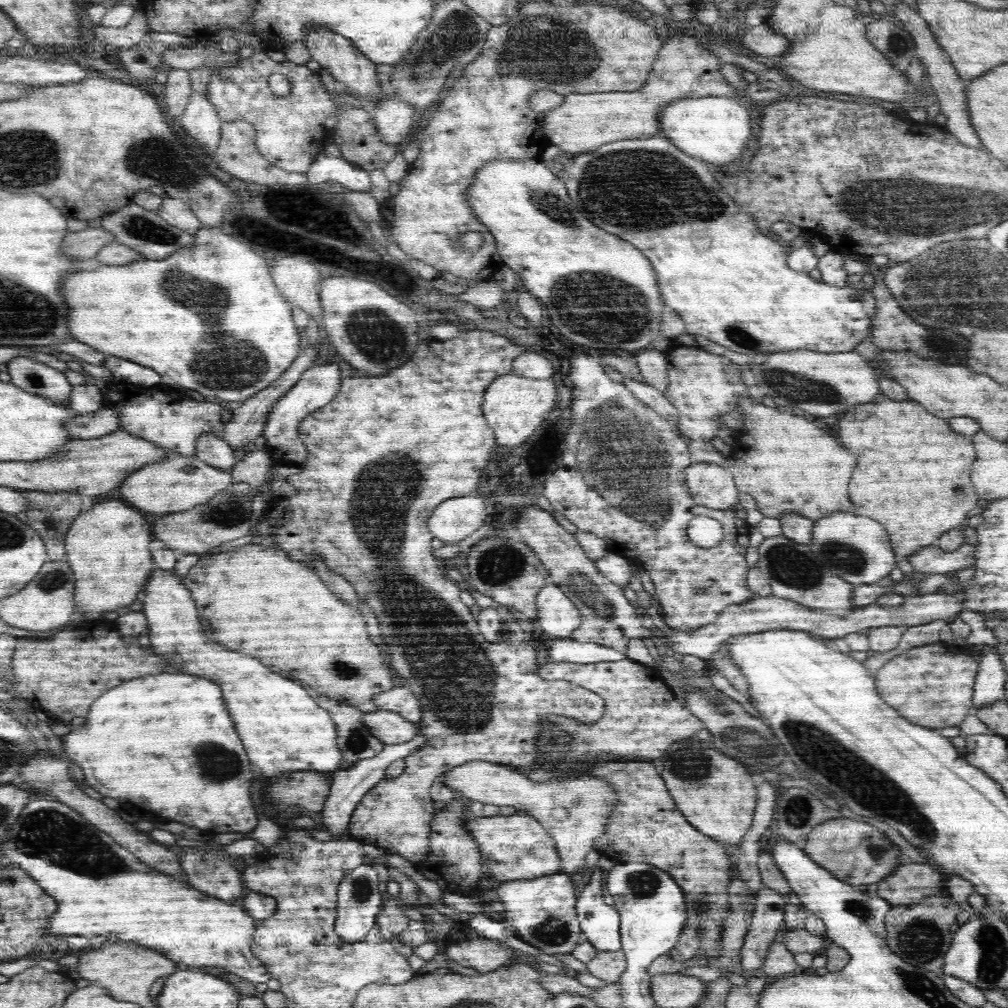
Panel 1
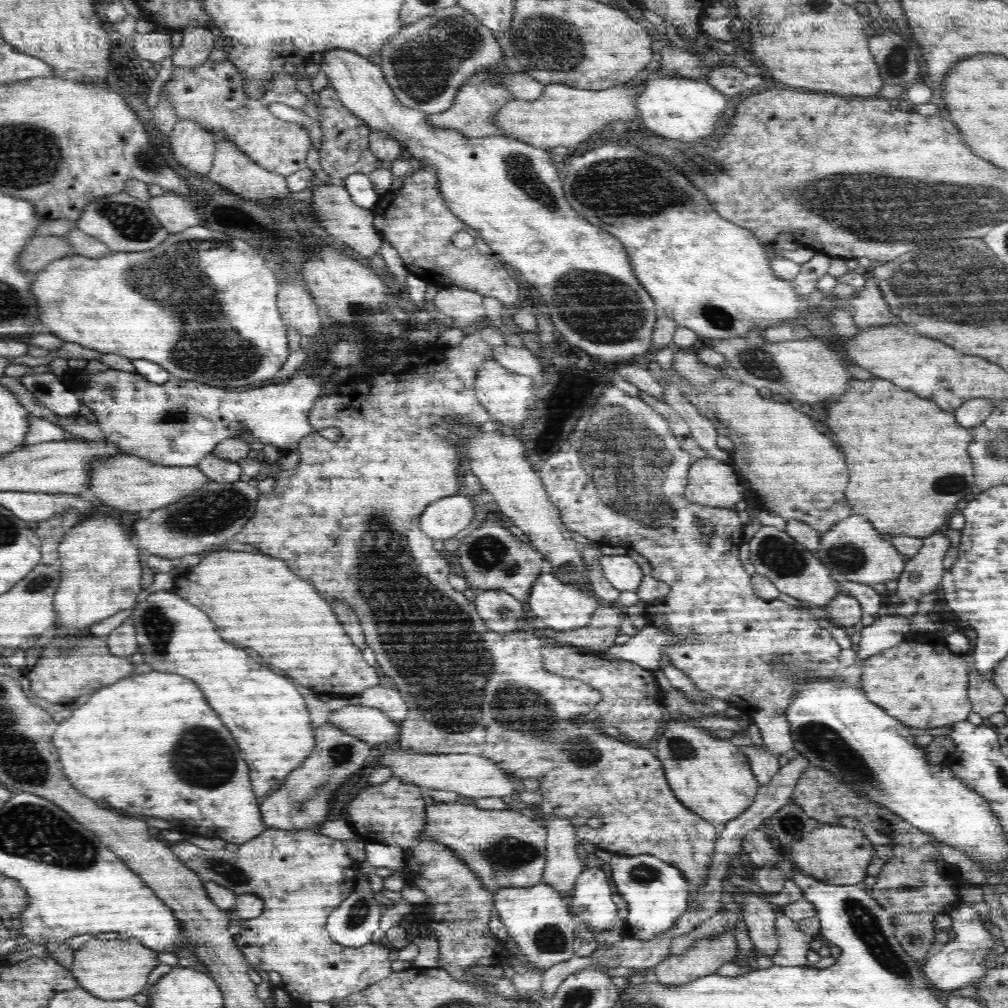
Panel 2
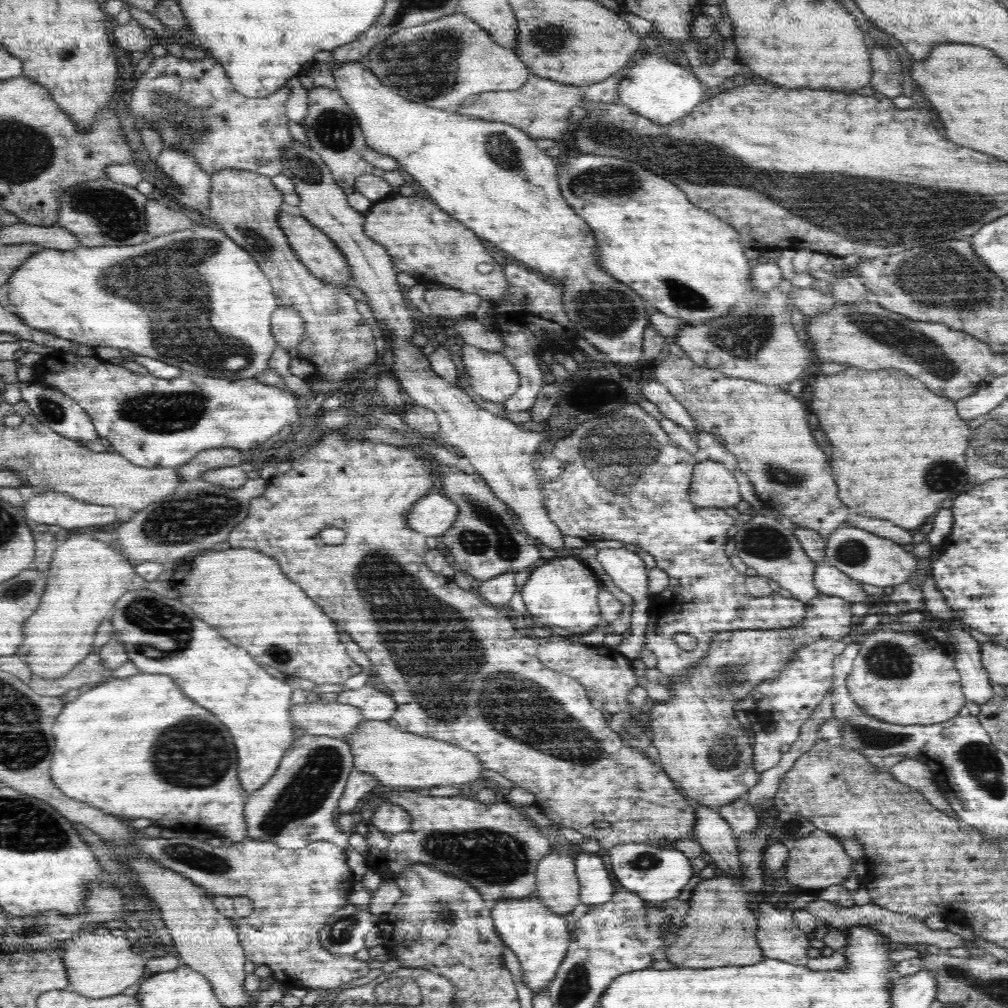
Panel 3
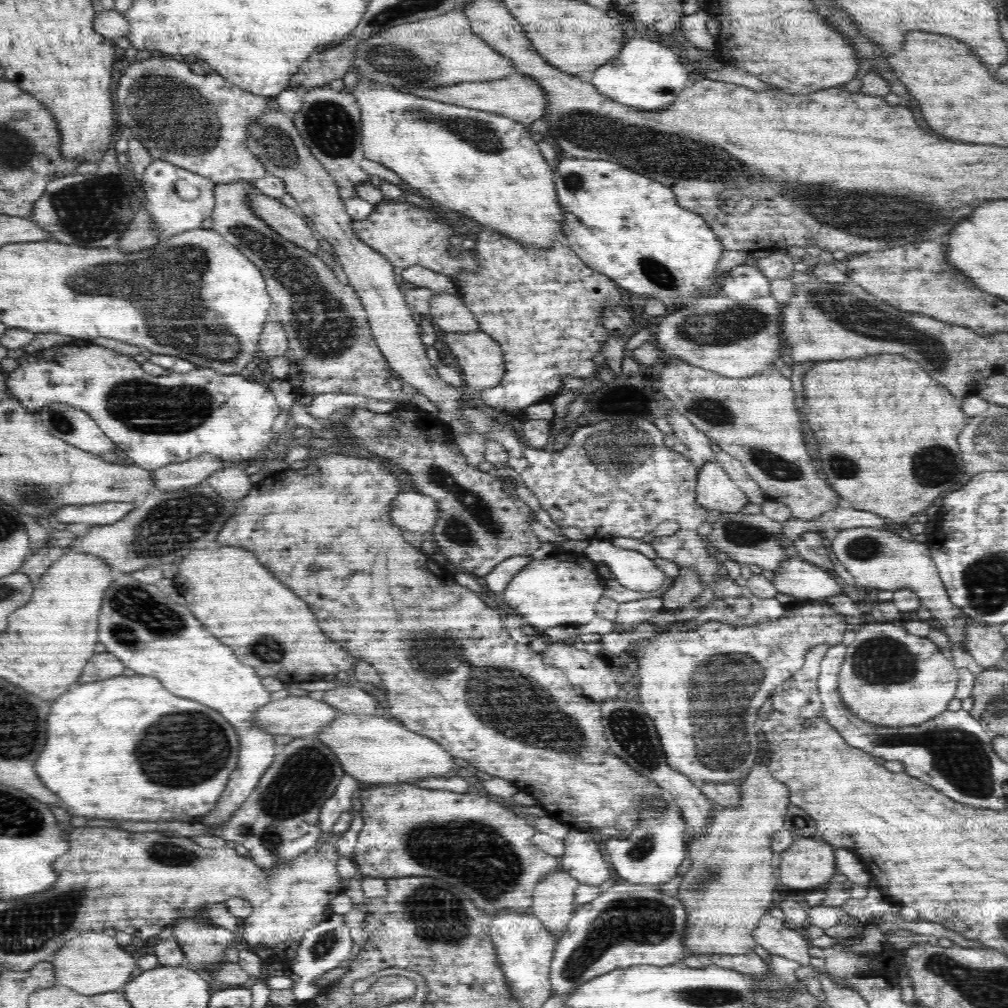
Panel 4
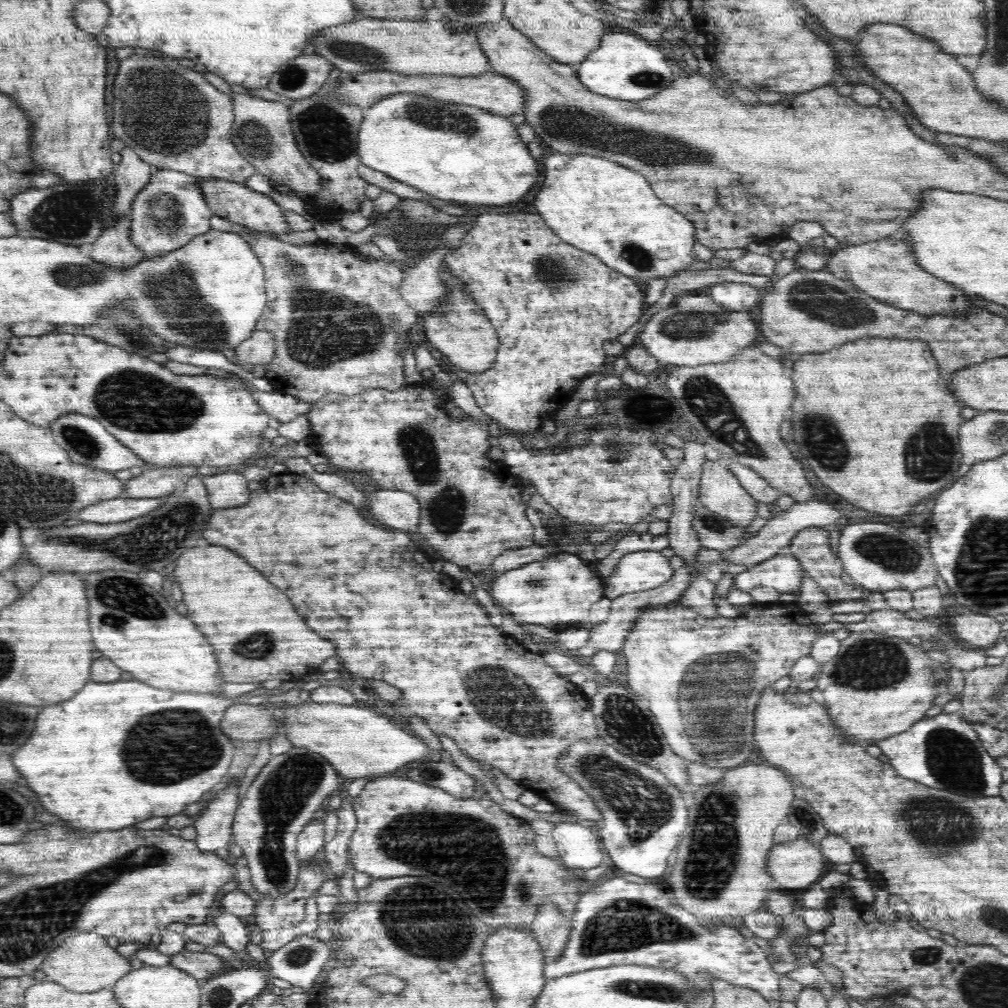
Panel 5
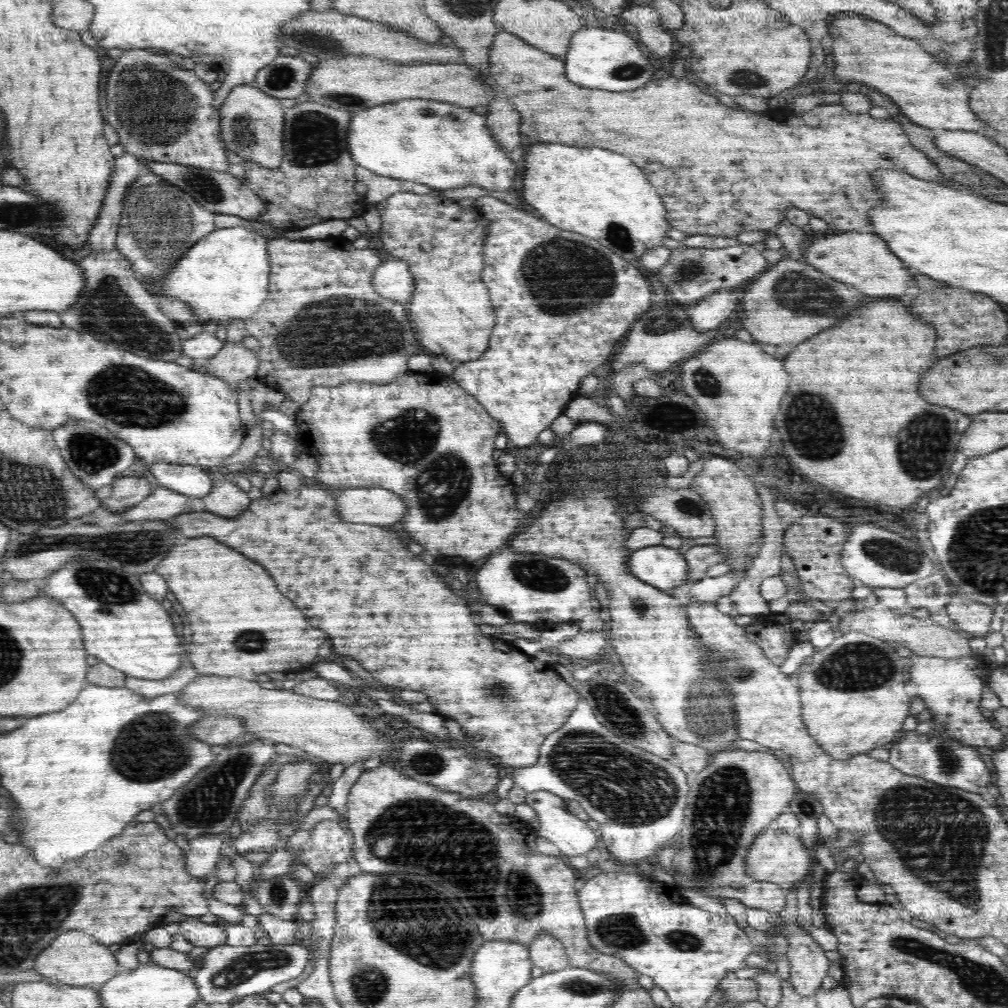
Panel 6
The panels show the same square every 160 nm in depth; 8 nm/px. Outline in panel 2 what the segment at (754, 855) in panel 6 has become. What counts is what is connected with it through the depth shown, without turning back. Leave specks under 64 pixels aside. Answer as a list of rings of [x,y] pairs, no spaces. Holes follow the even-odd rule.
[[[820,824],[804,838],[793,843],[791,868],[802,871],[818,881],[832,883],[832,885],[848,886],[862,882],[868,875],[866,870],[874,860],[876,850],[872,842],[864,836],[862,828],[850,829],[842,825]]]

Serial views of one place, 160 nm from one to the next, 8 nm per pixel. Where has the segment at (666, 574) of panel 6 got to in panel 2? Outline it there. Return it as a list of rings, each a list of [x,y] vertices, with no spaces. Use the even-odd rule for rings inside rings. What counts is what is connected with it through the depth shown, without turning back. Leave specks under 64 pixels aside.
[[[626,555],[603,556],[601,566],[605,578],[614,588],[636,591],[644,576],[640,566]]]

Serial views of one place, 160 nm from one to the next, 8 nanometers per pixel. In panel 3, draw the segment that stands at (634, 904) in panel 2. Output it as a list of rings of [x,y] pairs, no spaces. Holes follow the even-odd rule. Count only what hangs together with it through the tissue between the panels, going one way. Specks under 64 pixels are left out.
[[[645,841],[638,844],[620,844],[610,850],[610,862],[612,862],[612,872],[618,878],[622,887],[630,892],[636,893],[644,902],[651,906],[665,906],[665,902],[671,898],[678,898],[684,886],[690,882],[693,876],[691,860],[677,849],[660,850],[660,846],[648,845]]]

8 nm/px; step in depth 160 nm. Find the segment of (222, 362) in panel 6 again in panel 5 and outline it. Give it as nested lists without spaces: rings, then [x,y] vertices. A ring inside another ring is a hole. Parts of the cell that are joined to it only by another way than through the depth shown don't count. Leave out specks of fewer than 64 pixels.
[[[268,330],[256,331],[252,337],[234,348],[235,356],[243,370],[251,372],[258,364],[267,365],[276,356],[276,341]]]

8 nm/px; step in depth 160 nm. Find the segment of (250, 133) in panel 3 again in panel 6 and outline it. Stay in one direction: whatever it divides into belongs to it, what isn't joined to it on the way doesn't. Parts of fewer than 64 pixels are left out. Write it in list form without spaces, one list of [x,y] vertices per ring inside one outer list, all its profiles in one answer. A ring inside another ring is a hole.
[[[131,49],[124,51],[122,57],[115,62],[114,70],[108,78],[108,88],[106,88],[106,120],[110,126],[116,128],[118,132],[120,144],[122,144],[126,149],[125,152],[135,157],[138,157],[140,160],[145,158],[145,160],[153,160],[154,162],[177,162],[178,164],[183,164],[184,166],[197,166],[198,168],[206,168],[210,170],[218,170],[222,172],[228,172],[230,168],[230,160],[226,152],[228,152],[227,144],[222,139],[221,128],[219,127],[219,111],[220,107],[212,106],[214,102],[214,92],[210,88],[211,84],[206,84],[203,80],[200,80],[198,76],[190,70],[182,70],[174,60],[170,58],[175,58],[170,54],[160,55],[152,54],[145,49]]]

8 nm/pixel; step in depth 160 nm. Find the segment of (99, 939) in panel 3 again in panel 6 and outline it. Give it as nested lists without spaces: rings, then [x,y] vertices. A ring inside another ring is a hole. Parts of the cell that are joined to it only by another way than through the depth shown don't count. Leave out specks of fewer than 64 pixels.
[[[68,930],[56,936],[56,940],[52,940],[48,948],[40,952],[40,956],[36,956],[34,970],[42,976],[57,979],[64,985],[98,987],[114,978],[114,974],[122,972],[123,967],[116,961],[114,953],[90,934],[81,930]]]

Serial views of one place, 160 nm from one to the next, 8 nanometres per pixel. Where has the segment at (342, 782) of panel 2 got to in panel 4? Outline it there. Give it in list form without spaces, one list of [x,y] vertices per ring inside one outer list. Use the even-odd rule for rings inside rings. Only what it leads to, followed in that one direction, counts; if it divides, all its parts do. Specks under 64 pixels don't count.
[[[298,737],[279,747],[279,751],[274,756],[273,764],[264,772],[258,786],[246,798],[243,806],[230,816],[229,821],[222,823],[219,827],[208,827],[200,821],[194,823],[176,820],[158,821],[156,831],[159,833],[172,832],[172,834],[177,834],[180,837],[188,838],[204,834],[204,836],[218,836],[225,841],[232,840],[232,842],[240,843],[244,848],[247,848],[250,857],[254,859],[254,863],[258,867],[262,867],[264,871],[271,871],[275,863],[292,860],[317,844],[320,836],[322,836],[318,818],[320,818],[325,802],[334,794],[344,775],[344,769],[330,747],[314,737]]]

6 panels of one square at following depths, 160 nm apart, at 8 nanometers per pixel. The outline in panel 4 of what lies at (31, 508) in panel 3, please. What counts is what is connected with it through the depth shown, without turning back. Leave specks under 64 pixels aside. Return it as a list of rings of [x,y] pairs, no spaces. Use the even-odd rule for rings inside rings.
[[[104,502],[94,506],[62,506],[54,512],[50,518],[56,518],[58,522],[66,524],[78,524],[78,526],[102,526],[111,525],[122,520],[134,506],[128,502]]]

